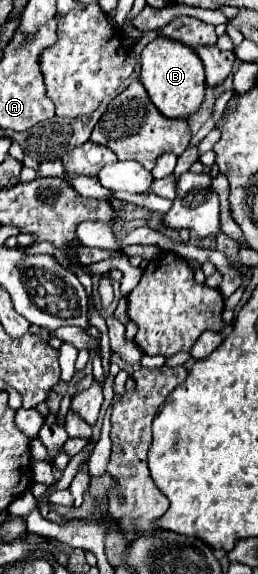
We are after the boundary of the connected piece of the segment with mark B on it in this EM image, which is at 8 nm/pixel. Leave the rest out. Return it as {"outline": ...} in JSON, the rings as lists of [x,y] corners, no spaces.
{"outline":[[[158,35],[140,53],[140,83],[146,87],[152,103],[166,117],[190,117],[204,99],[204,65],[194,49],[180,41]]]}

